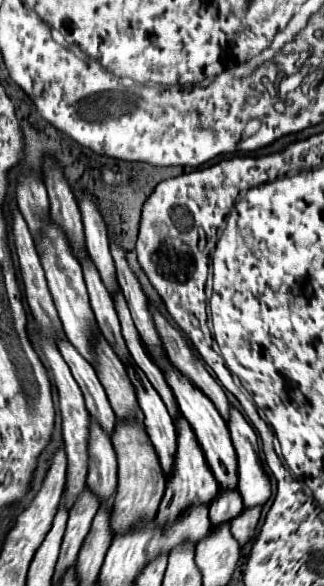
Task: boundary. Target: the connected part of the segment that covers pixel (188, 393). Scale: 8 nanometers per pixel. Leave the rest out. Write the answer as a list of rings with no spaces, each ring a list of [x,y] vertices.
[[[170,366],[170,374],[166,374],[166,382],[170,384],[170,388],[178,400],[180,416],[186,418],[186,422],[190,424],[190,428],[194,432],[194,438],[204,454],[204,460],[206,460],[210,472],[214,474],[214,478],[220,486],[220,492],[234,490],[238,484],[238,470],[236,470],[236,454],[234,454],[234,446],[230,442],[226,422],[222,422],[220,414],[214,410],[214,406],[210,406],[210,400],[204,394],[198,394],[198,390],[194,390],[194,386],[190,386],[190,382],[186,382],[186,378],[182,378],[174,366]]]

